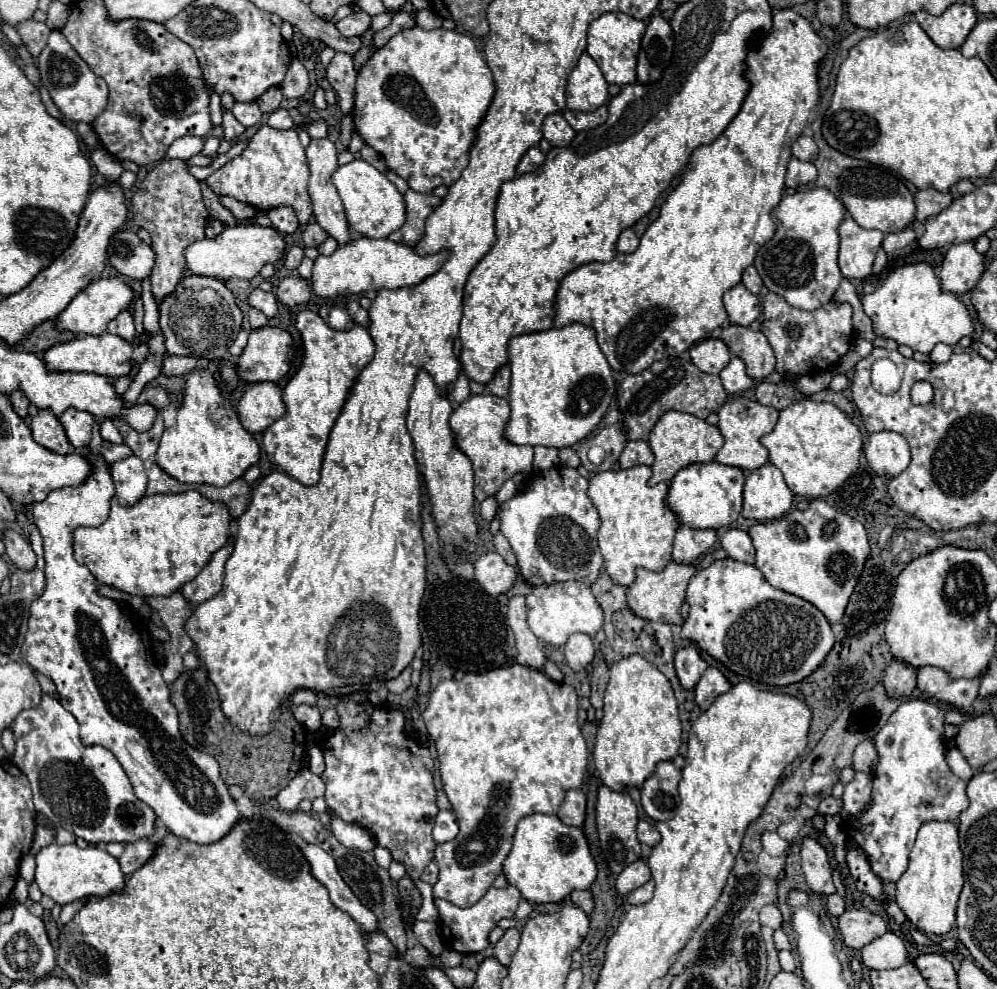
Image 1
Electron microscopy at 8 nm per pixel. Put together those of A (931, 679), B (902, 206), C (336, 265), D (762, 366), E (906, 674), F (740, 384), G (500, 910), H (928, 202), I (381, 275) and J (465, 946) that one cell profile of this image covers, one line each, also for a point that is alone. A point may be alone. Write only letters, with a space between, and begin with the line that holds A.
A
B
C I
D
E
F
G J
H

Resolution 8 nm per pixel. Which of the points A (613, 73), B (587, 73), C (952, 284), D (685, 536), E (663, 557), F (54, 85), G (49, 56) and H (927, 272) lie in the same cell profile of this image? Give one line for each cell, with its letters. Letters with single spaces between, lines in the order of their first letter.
A
B
C
D
E
F G
H

